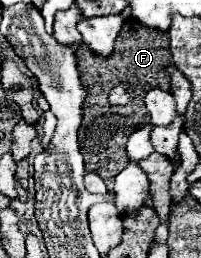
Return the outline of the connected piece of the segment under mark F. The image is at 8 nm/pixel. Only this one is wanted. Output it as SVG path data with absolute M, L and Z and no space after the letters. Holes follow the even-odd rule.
M132 17L124 23L122 31L118 33L114 55L110 59L102 59L86 49L78 51L80 75L88 91L84 103L84 119L78 133L86 171L94 171L102 175L102 179L112 179L126 167L128 161L126 141L130 133L140 125L148 123L148 109L144 105L144 95L150 89L170 91L170 73L166 71L168 65L172 65L170 35L166 31L148 29L146 25L138 23ZM118 83L128 83L134 91L134 99L130 99L130 103L126 105L114 107L108 103L108 91L114 89Z

